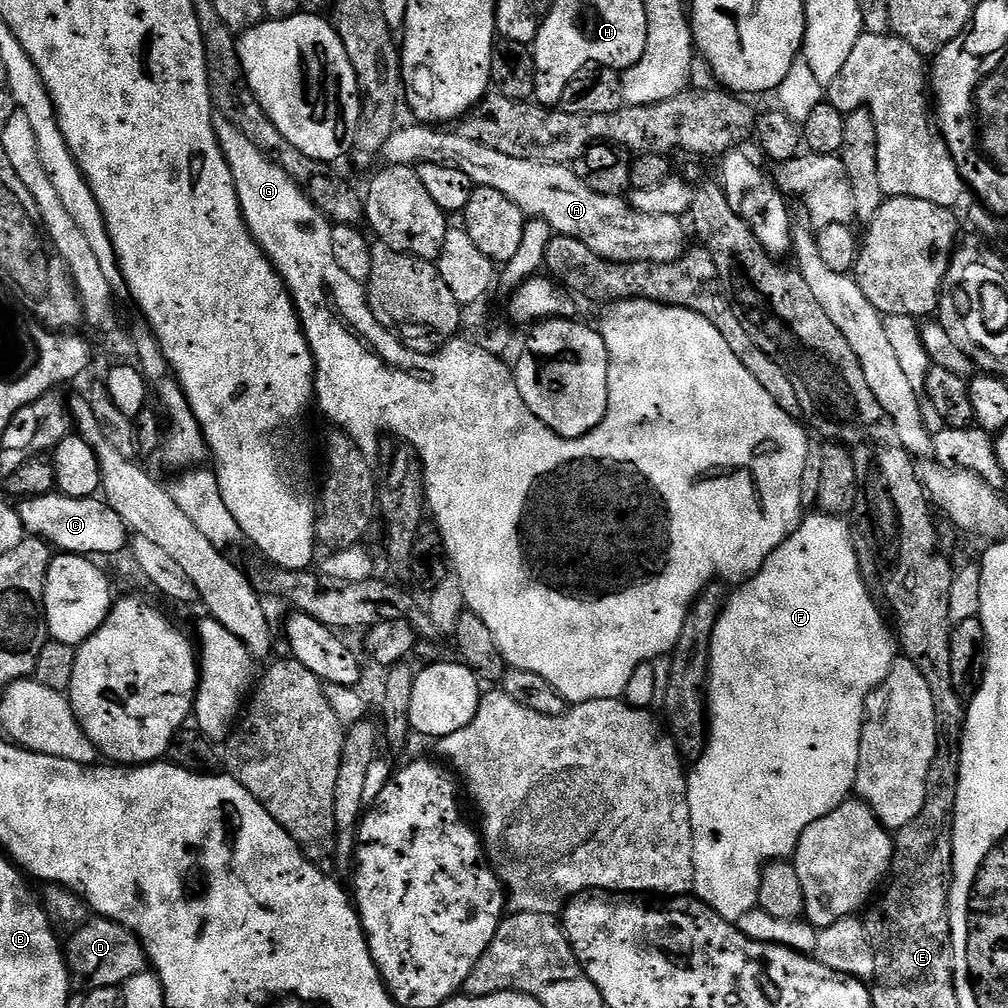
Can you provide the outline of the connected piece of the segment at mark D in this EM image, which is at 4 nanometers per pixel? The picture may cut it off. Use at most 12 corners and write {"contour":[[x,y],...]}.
{"contour":[[90,918],[66,940],[84,990],[120,988],[149,967],[140,937]]}

